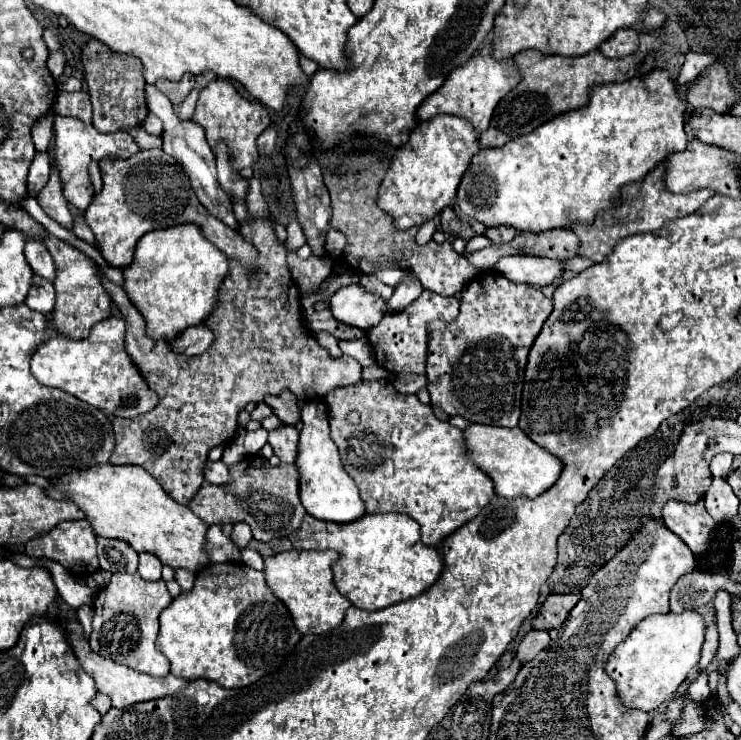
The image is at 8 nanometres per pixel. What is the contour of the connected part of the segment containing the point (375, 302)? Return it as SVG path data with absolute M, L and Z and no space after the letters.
M359 285L339 289L329 299L329 309L337 321L359 329L371 329L385 315L383 301Z

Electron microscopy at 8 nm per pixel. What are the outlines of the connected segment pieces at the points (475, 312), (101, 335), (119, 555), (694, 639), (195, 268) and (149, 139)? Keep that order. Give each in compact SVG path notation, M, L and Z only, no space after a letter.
M479 271L461 291L461 311L453 321L435 319L429 323L427 353L427 391L431 403L447 415L461 415L471 423L517 427L521 413L523 373L529 349L543 323L553 311L553 301L527 283L513 283L499 271Z
M109 317L93 325L87 339L71 341L55 335L41 343L31 357L31 373L45 387L63 389L93 405L109 417L137 417L157 405L157 393L149 391L145 379L125 353L125 321Z
M97 537L97 557L103 571L109 573L135 573L139 565L139 557L129 547L129 543L119 539L101 539Z
M697 611L653 615L643 619L633 633L615 647L605 663L605 673L615 681L617 695L625 707L649 713L661 703L671 701L671 695L677 691L681 681L685 681L689 669L697 667L703 641L705 627L703 617Z
M177 225L169 229L149 231L137 241L133 263L127 269L123 269L123 289L131 303L137 307L137 311L143 315L147 335L153 341L171 341L187 327L201 325L209 317L217 301L217 287L225 279L227 269L227 255L219 251L213 243L209 243L201 235L197 225Z
M137 125L137 131L133 131L133 129L127 129L127 133L135 139L135 143L141 147L141 149L153 149L153 147L163 147L163 139L157 135L157 137L153 137L153 135L149 135L149 133L145 133L143 131L143 127L141 125Z

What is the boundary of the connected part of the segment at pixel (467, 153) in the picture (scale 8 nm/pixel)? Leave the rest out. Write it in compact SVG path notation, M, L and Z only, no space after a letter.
M435 115L413 129L407 145L395 151L377 197L377 205L391 215L395 229L407 231L411 227L421 227L441 213L443 207L455 203L457 185L471 157L479 151L477 139L479 135L473 131L471 123L453 115Z

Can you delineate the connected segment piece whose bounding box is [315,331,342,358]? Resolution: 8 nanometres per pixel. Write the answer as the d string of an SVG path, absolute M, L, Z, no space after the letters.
M318 331L315 333L315 338L317 342L324 348L328 349L330 355L333 358L338 358L342 356L342 351L338 346L338 340L334 339L331 334L327 333L326 331Z

